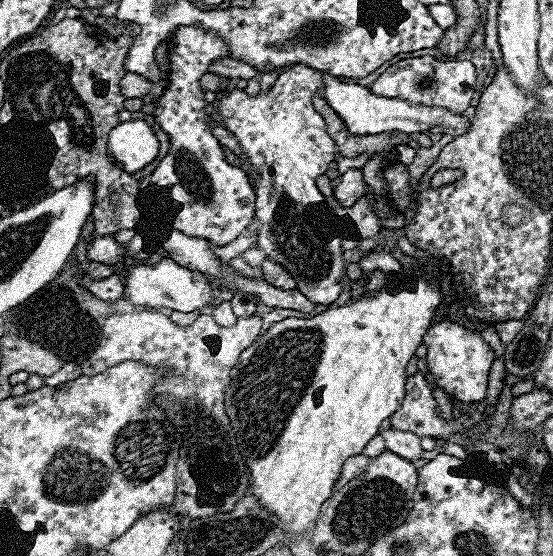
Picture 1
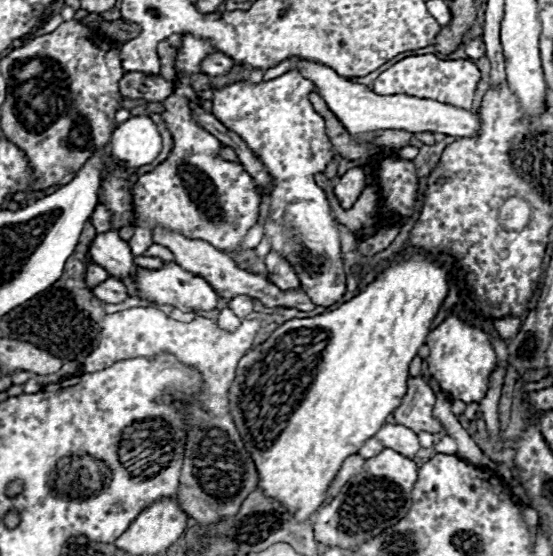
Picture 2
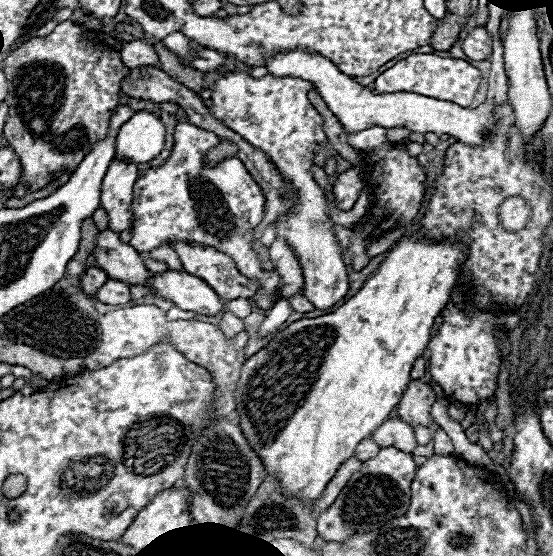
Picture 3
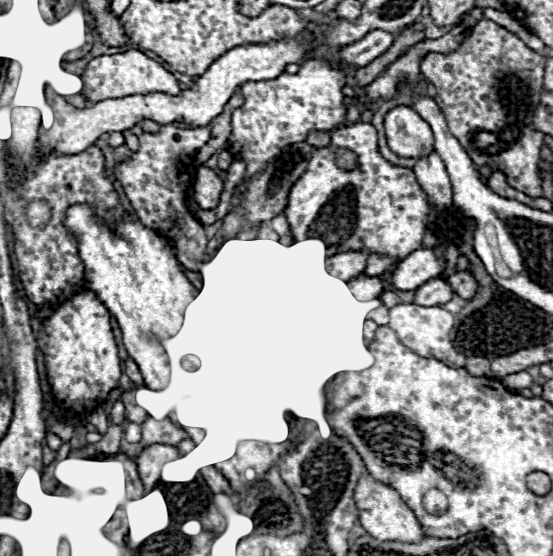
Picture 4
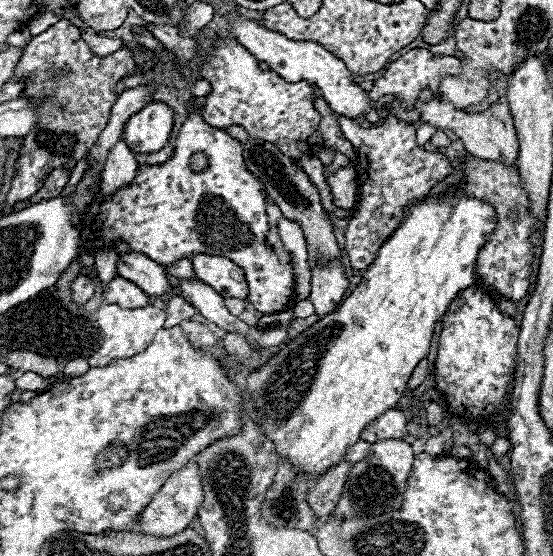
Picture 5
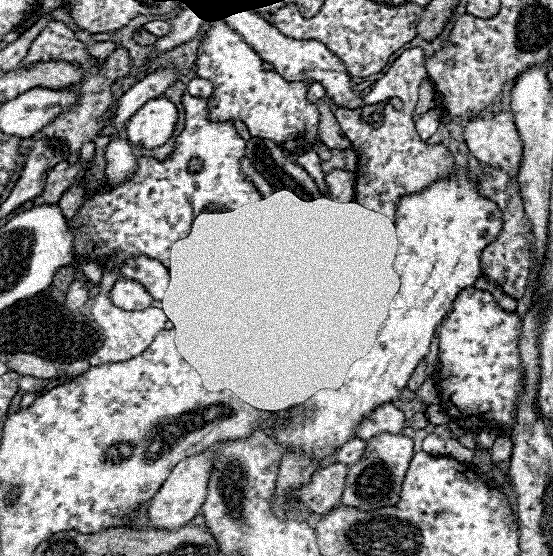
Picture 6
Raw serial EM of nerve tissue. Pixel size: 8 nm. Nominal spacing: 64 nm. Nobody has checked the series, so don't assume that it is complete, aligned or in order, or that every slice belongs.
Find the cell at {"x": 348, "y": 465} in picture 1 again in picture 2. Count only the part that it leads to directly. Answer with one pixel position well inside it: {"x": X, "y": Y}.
{"x": 352, "y": 466}

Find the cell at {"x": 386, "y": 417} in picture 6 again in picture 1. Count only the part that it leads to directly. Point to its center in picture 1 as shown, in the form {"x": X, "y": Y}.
{"x": 407, "y": 445}

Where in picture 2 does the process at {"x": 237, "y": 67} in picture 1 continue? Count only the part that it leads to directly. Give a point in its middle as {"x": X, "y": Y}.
{"x": 220, "y": 63}

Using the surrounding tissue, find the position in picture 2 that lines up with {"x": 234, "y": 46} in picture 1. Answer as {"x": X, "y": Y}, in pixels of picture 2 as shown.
{"x": 234, "y": 46}

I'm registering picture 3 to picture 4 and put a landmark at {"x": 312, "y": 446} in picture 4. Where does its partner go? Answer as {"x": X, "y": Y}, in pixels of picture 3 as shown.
{"x": 240, "y": 446}

